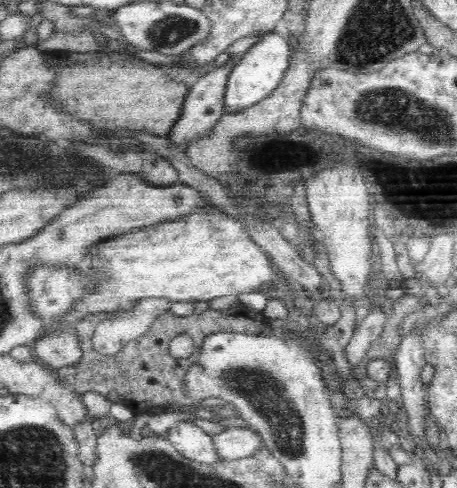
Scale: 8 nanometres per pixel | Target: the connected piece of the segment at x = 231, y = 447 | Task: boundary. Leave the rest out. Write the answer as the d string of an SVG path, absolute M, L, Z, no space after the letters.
M232 427L211 436L213 455L220 460L233 460L250 455L262 443L260 434L240 427Z

